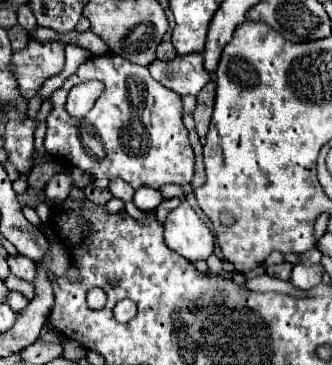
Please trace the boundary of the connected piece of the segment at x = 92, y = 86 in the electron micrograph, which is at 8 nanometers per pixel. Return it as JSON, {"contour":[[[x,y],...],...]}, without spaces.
{"contour":[[[90,80],[90,82],[84,82],[84,84],[78,84],[70,90],[68,94],[68,102],[66,102],[66,110],[70,112],[70,116],[76,116],[76,118],[84,118],[94,102],[98,100],[98,96],[104,92],[104,84],[98,82],[98,80]]]}

